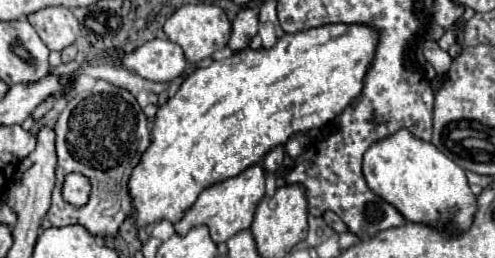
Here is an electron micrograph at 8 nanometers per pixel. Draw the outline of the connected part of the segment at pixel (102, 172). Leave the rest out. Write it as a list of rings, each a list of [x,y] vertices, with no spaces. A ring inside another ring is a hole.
[[[97,81],[93,89],[77,93],[71,101],[67,101],[67,107],[61,111],[53,131],[55,131],[55,147],[57,147],[57,183],[53,189],[53,203],[47,215],[43,217],[41,229],[45,227],[65,227],[65,225],[81,225],[91,235],[107,239],[119,233],[123,221],[127,203],[119,197],[123,173],[127,167],[131,167],[131,149],[135,143],[135,131],[139,121],[139,105],[135,97],[115,87],[107,81]],[[71,171],[79,171],[87,177],[91,177],[91,199],[85,207],[75,209],[61,199],[61,185],[63,177]]]

